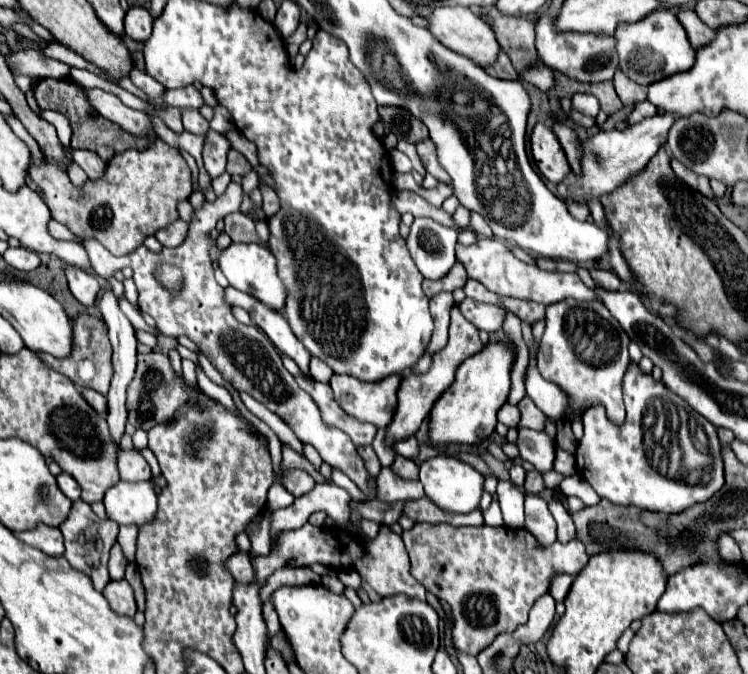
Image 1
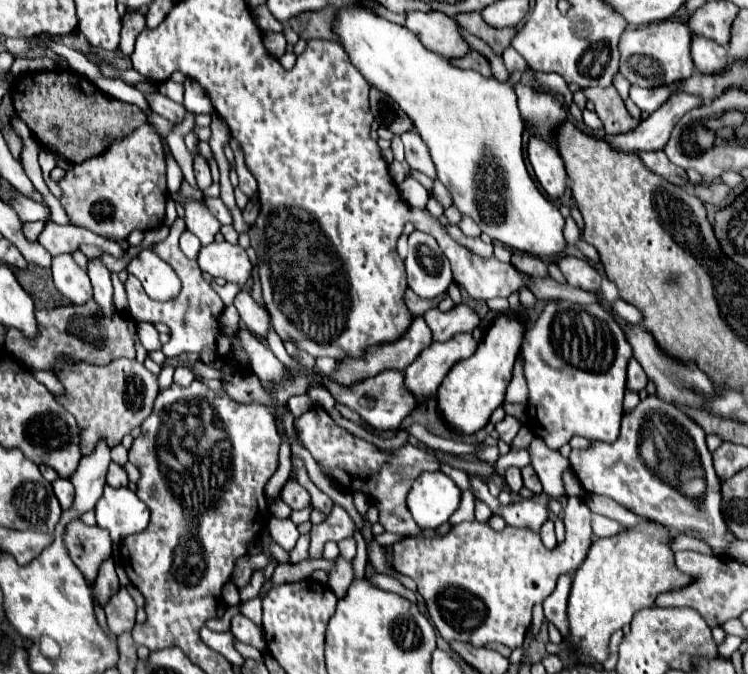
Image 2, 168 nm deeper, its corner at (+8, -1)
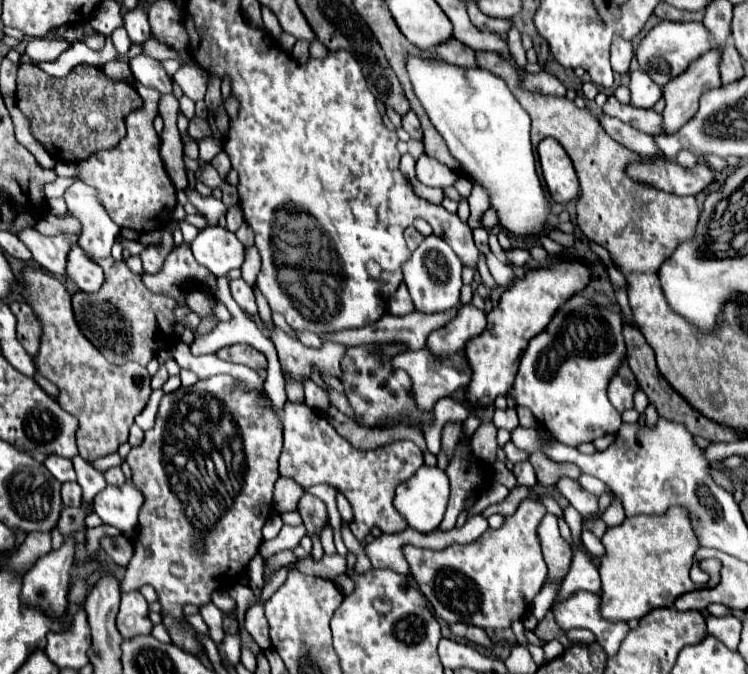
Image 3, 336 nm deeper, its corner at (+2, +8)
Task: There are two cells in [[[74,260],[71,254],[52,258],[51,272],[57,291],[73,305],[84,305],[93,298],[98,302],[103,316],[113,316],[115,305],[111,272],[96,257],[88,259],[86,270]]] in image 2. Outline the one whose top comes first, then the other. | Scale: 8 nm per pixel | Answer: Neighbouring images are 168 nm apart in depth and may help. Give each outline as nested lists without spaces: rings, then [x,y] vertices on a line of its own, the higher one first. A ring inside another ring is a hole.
[[[71,254],[57,255],[52,258],[51,272],[54,286],[68,303],[84,305],[93,298],[93,289],[88,278],[88,272]]]
[[[92,257],[88,259],[88,278],[93,289],[93,299],[98,302],[99,309],[102,311],[103,316],[113,316],[115,312],[115,305],[113,304],[113,286],[110,279],[110,271],[106,265]]]

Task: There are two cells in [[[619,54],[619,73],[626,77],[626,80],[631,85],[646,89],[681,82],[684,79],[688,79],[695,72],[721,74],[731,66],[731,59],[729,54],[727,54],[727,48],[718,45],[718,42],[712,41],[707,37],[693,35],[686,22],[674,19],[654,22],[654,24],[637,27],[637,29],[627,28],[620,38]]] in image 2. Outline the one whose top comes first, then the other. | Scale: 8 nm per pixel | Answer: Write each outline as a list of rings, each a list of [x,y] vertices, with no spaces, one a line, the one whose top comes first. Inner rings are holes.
[[[674,19],[654,22],[637,29],[627,28],[619,42],[619,73],[637,87],[655,88],[681,82],[695,74],[691,57],[692,30],[687,23]]]
[[[693,35],[691,57],[694,60],[695,72],[702,74],[721,74],[731,66],[727,48],[700,35]]]

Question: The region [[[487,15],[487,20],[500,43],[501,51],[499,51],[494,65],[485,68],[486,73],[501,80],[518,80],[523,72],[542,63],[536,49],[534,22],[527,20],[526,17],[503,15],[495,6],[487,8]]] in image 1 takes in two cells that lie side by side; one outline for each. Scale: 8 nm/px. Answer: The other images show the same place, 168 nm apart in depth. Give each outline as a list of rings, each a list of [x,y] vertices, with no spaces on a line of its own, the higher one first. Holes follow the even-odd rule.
[[[495,6],[487,8],[487,20],[519,75],[542,63],[535,43],[535,23],[526,17],[503,15]]]
[[[499,51],[498,59],[494,65],[485,68],[485,72],[501,80],[518,80],[520,75],[514,69],[509,56],[504,51]]]

